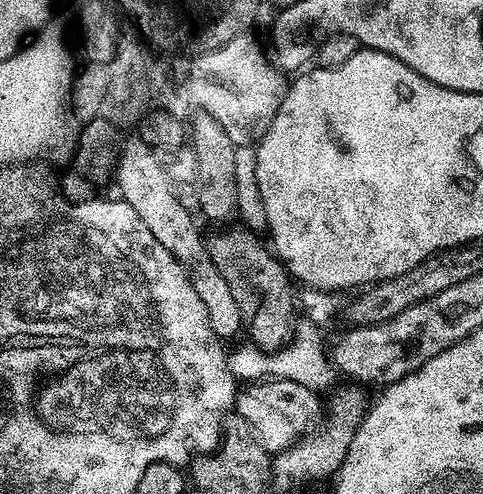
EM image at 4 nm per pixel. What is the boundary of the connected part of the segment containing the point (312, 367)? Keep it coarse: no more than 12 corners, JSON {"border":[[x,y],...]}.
{"border":[[300,321],[281,351],[240,347],[237,380],[289,379],[324,393],[334,376],[321,328]]}

